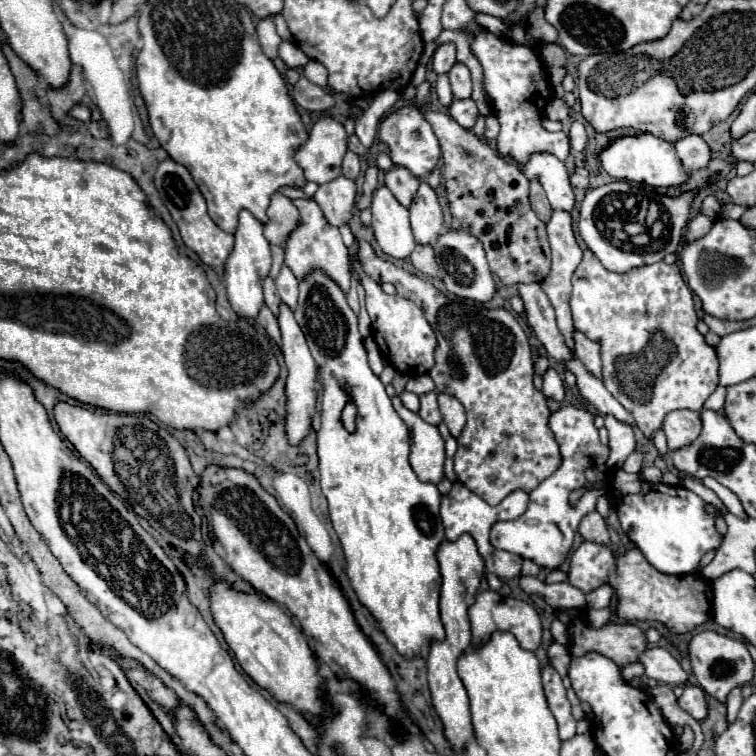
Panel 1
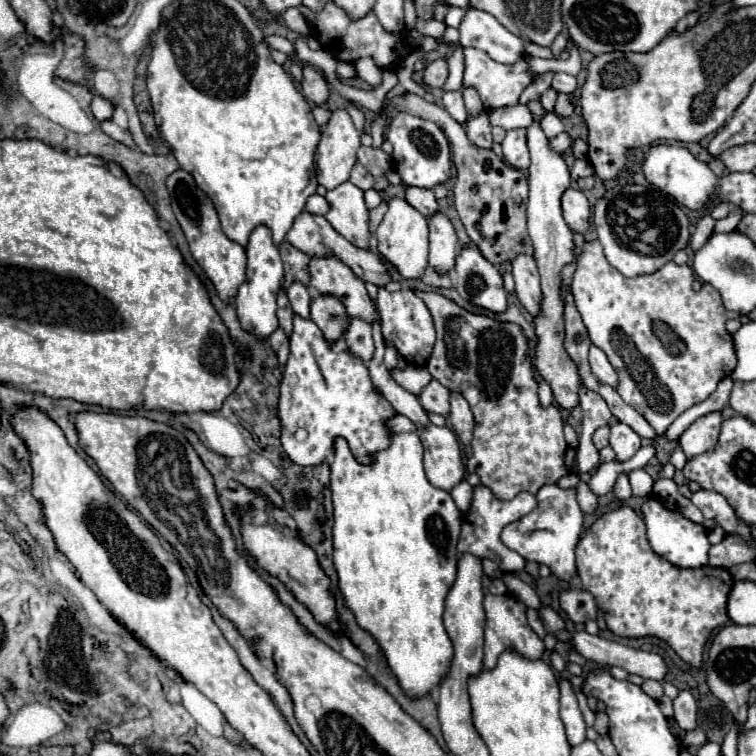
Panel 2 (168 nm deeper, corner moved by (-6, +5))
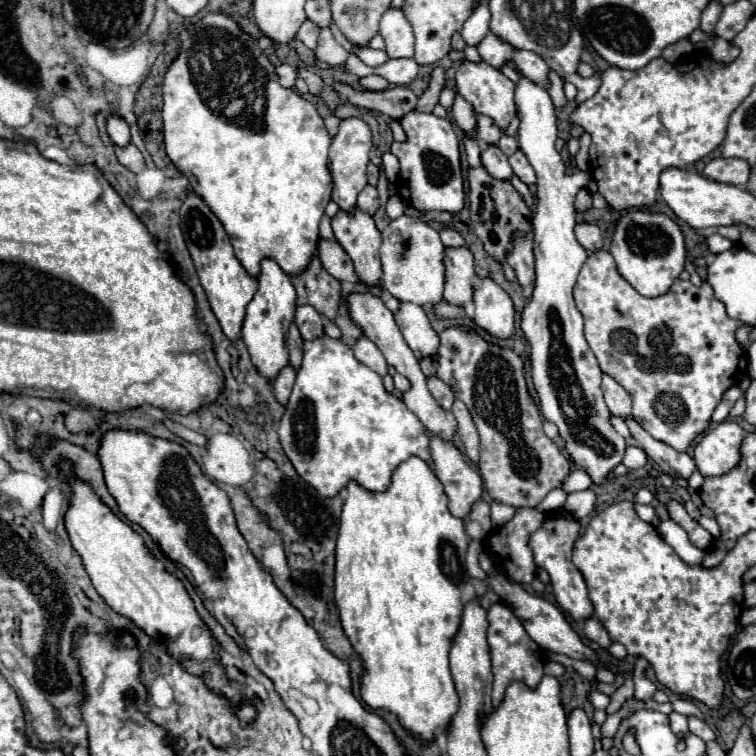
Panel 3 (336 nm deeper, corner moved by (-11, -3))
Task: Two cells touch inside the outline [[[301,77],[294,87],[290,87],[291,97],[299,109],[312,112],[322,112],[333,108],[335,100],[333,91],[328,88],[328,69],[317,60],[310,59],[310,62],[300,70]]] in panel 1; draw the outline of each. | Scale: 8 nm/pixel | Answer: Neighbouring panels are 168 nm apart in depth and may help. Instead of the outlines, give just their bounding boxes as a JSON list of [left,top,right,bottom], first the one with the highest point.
[[300,59,328,89],[290,75,335,112]]

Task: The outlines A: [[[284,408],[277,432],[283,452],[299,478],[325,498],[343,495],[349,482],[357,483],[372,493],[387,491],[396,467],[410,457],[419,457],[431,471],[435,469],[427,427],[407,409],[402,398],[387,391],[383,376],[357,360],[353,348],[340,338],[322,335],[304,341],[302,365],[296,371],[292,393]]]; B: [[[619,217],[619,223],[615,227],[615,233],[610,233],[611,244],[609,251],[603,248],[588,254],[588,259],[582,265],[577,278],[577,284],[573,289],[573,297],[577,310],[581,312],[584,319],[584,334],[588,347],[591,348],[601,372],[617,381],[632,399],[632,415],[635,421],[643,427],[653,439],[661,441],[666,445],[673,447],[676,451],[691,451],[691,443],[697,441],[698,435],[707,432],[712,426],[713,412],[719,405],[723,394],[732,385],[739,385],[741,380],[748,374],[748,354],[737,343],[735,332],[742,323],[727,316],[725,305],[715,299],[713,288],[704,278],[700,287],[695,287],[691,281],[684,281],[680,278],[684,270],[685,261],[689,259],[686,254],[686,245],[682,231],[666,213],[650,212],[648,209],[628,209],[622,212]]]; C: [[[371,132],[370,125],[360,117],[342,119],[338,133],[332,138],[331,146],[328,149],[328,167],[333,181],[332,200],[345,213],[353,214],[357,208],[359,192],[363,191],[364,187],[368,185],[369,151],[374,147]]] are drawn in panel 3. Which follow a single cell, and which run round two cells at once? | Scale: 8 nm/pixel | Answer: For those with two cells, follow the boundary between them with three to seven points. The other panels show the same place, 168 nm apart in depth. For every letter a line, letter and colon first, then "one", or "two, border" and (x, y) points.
A: one
B: two, border (609, 250), (618, 272), (642, 296), (658, 296), (663, 294), (679, 278)
C: one

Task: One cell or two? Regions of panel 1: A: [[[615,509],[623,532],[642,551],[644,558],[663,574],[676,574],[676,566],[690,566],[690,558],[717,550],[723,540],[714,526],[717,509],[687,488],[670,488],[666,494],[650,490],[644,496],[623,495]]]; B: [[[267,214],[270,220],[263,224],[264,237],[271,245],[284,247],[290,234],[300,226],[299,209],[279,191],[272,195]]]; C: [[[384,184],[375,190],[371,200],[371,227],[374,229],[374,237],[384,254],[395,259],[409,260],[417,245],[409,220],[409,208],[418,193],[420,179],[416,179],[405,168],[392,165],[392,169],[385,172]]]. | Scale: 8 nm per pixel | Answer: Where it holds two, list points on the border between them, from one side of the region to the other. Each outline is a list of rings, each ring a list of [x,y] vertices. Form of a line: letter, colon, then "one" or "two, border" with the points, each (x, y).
A: one
B: one
C: two, border (385, 184), (385, 187), (408, 209)

